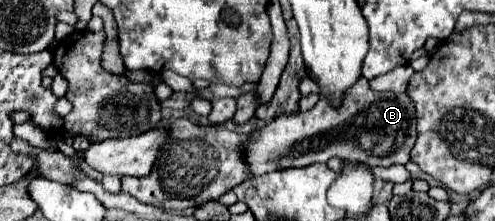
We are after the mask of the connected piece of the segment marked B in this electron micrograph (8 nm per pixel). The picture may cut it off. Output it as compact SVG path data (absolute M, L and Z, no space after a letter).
M360 77L342 95L340 105L332 105L328 99L320 99L316 107L306 113L298 111L294 115L280 115L262 129L254 131L252 139L244 145L244 151L254 175L282 167L326 163L330 157L388 167L394 163L408 163L416 139L416 107L410 95L372 91L368 79Z

